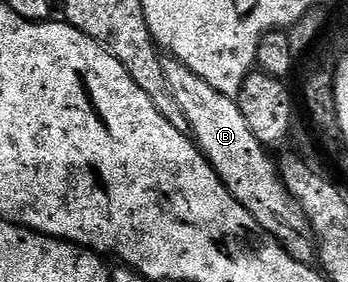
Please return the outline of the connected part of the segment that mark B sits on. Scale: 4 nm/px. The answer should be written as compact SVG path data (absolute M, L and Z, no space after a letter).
M174 58L164 59L165 82L169 82L169 91L181 106L185 118L189 118L190 133L195 142L219 175L219 181L227 187L229 194L249 214L253 214L256 222L270 236L282 243L283 249L299 264L314 265L317 260L317 245L311 235L311 226L307 223L301 206L287 192L283 178L279 174L276 161L271 161L268 149L263 147L257 138L253 138L253 130L245 123L239 109L238 99L221 94L221 90L213 90L205 78L193 74L189 66Z

